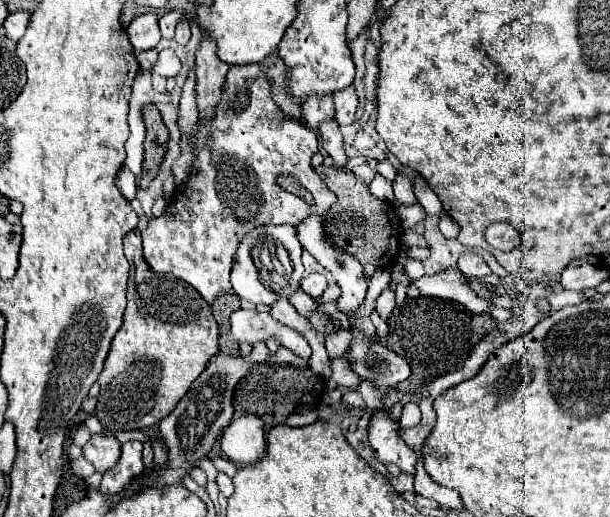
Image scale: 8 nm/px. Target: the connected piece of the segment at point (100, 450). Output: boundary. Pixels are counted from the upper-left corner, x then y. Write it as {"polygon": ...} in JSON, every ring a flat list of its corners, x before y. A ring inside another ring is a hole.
{"polygon":[[92,434,90,442,82,448,84,450,84,458,88,462,94,464,94,468,104,474,106,470,110,470,118,458,120,458,120,442,116,436,112,434]]}

